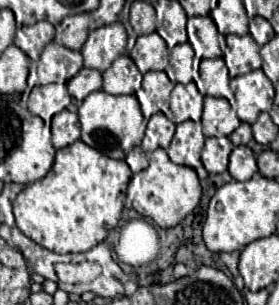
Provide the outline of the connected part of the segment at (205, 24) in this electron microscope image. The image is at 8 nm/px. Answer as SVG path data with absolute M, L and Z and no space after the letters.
M190 17L188 25L188 43L194 49L193 71L195 78L200 77L199 65L202 59L214 59L222 57L220 45L218 45L218 31L210 17Z

